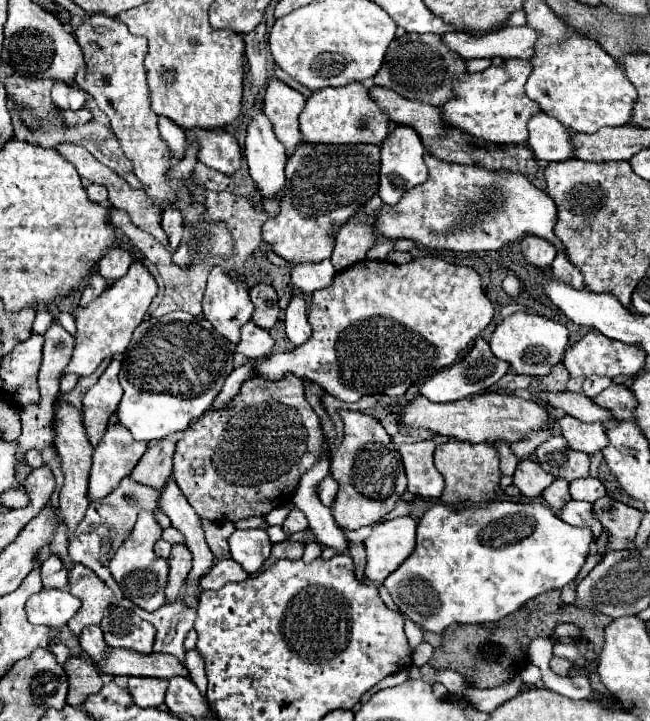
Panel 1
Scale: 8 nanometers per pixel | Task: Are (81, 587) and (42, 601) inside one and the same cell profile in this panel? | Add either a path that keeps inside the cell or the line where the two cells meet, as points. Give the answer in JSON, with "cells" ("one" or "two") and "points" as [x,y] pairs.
{"cells":"two","points":[[66,628],[67,622],[77,614],[81,607],[79,598],[73,596],[67,588]]}

